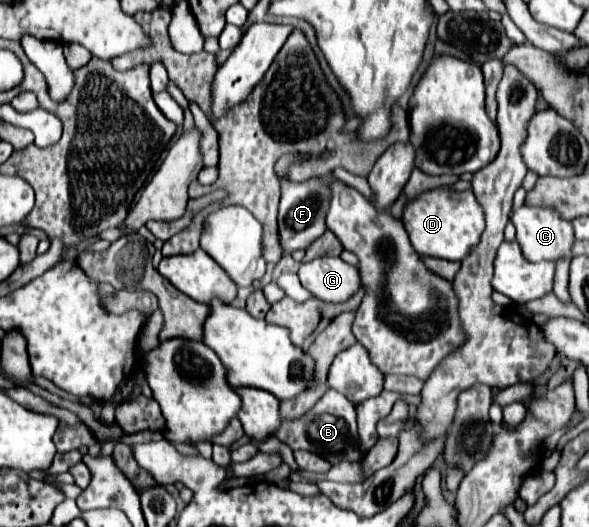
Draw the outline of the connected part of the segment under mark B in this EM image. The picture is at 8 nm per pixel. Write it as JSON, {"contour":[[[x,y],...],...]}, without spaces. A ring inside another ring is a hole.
{"contour":[[[327,389],[321,401],[317,401],[317,405],[299,421],[281,421],[281,427],[275,435],[291,449],[305,449],[317,453],[331,465],[337,465],[341,461],[359,461],[363,457],[363,453],[359,451],[355,405],[335,389]]]}

